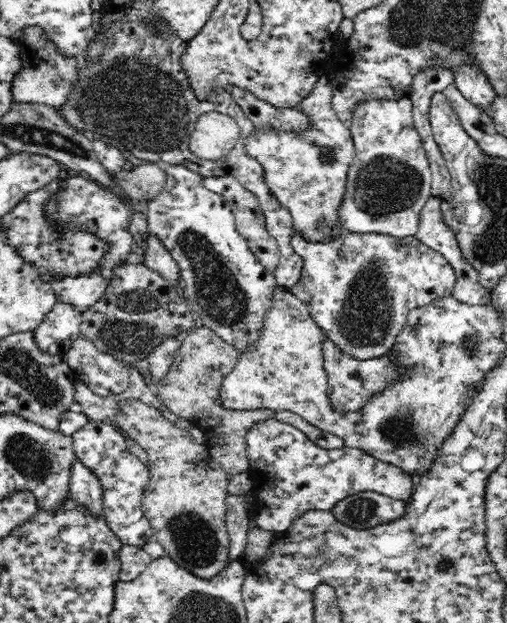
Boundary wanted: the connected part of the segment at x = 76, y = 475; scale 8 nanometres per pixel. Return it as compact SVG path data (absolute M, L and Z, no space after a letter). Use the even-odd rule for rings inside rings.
M78 456L71 469L69 493L74 498L79 498L94 513L103 510L104 485L98 475L80 461Z

